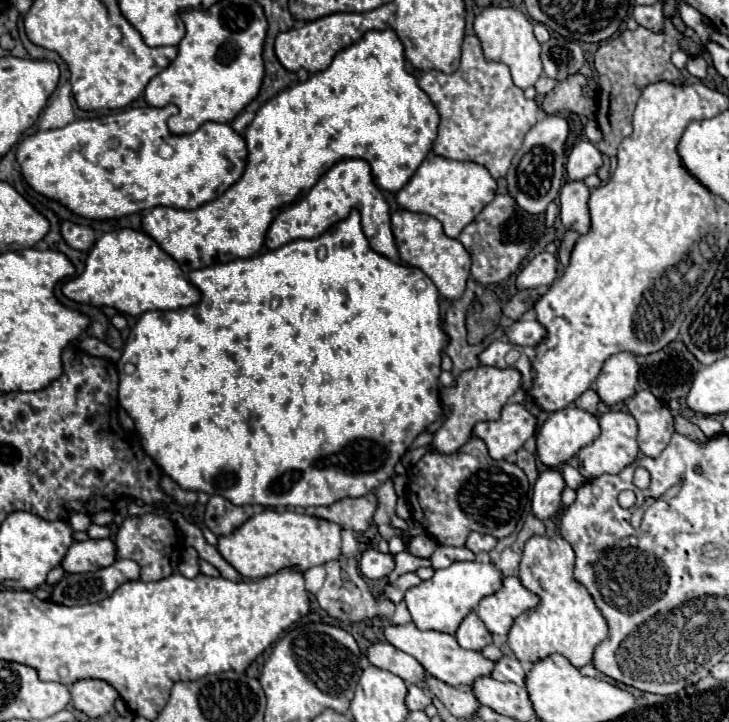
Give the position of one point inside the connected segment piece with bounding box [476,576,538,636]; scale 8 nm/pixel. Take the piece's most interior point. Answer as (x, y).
(498, 611)

